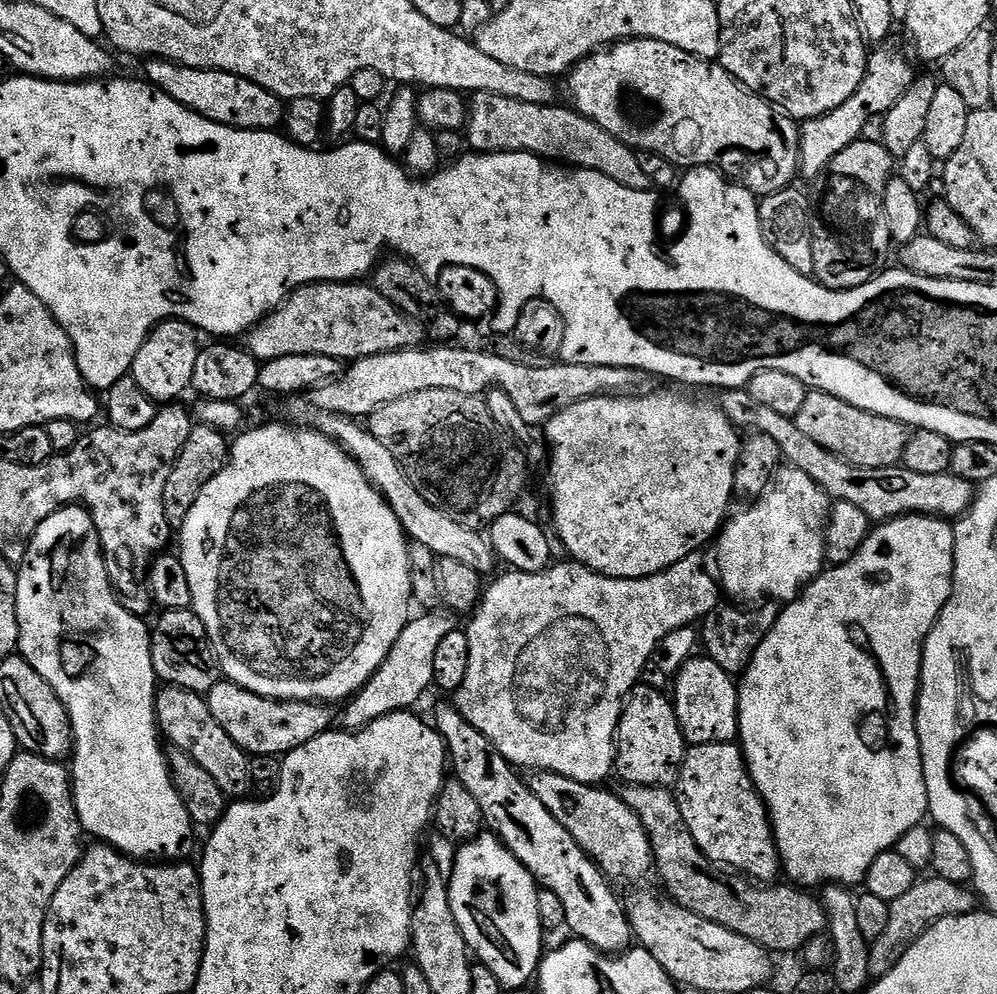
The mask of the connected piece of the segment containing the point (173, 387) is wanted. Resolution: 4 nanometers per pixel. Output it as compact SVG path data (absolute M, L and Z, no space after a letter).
M164 320L156 325L142 342L130 374L134 382L138 382L138 386L142 386L143 392L151 400L155 400L157 405L167 406L179 401L179 396L191 389L194 365L198 362L202 347L199 338L201 339L198 329L192 324L187 324L185 320Z

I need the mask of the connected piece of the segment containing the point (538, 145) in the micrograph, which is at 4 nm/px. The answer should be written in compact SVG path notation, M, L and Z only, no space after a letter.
M478 92L471 97L468 104L468 122L466 125L466 144L473 153L481 152L529 152L545 162L559 162L573 169L585 168L598 174L606 174L618 186L626 186L639 192L649 191L650 185L642 165L636 157L637 151L614 138L614 134L606 134L602 126L598 126L590 118L577 112L575 107L560 108L559 103L534 106L534 102L518 102L514 98L502 98L493 92Z

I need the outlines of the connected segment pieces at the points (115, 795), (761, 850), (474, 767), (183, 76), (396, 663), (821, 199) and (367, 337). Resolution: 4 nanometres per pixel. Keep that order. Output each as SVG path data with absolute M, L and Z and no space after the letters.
M65 506L59 508L54 514L50 514L38 526L38 530L32 535L28 542L28 552L24 555L24 560L18 566L16 574L16 613L18 614L18 630L20 631L20 642L18 645L19 655L24 657L42 678L58 694L62 706L66 706L66 714L70 718L72 727L72 750L70 753L70 775L72 778L72 797L76 813L80 819L80 827L84 829L89 837L97 836L97 841L103 842L110 848L123 852L126 856L131 856L141 862L156 862L163 858L172 862L184 848L184 843L191 838L194 833L194 825L178 790L174 786L172 777L168 774L168 758L165 749L160 749L162 737L156 722L156 693L158 691L158 681L156 671L152 665L152 655L150 646L152 638L149 625L141 617L130 614L120 605L120 597L117 596L115 588L112 587L106 562L103 558L103 550L100 549L100 536L96 532L96 527L92 521L92 513L83 506Z
M739 743L691 745L685 751L674 795L694 842L713 864L757 882L772 882L781 875L768 807L754 786Z
M452 702L437 706L434 727L436 733L444 739L451 771L452 768L456 771L453 772L455 779L460 780L462 786L466 786L466 790L470 790L470 794L474 794L474 802L478 802L478 806L482 806L485 825L508 848L510 854L530 872L540 888L552 890L554 894L558 894L558 899L562 902L563 909L566 910L564 923L567 931L572 931L571 935L575 939L584 940L590 946L597 948L599 952L623 954L633 947L632 927L621 897L619 900L615 890L612 889L615 887L600 871L600 867L585 854L582 846L578 846L578 842L574 842L574 838L570 838L570 830L566 830L566 826L562 826L562 822L558 822L558 818L554 818L554 814L550 814L550 810L546 810L546 806L542 806L542 802L538 802L536 795L528 789L527 783L522 779L521 773L509 764L506 758L502 758L502 754L498 754L498 750L490 742L490 738L486 738L486 734L474 730L474 726L470 726L470 722L466 722L466 718L462 718L462 714Z
M155 58L149 59L145 64L148 65L145 66L143 75L148 83L154 85L159 92L174 98L174 102L186 106L191 112L196 112L210 122L251 132L271 132L285 123L285 101L246 78L238 78L238 74L191 68Z
M420 614L417 618L409 619L407 626L398 634L398 640L384 660L384 664L368 679L360 691L343 705L344 724L348 730L370 726L378 718L391 712L406 712L415 709L416 703L427 694L428 688L433 687L434 654L442 643L442 638L454 630L453 617L436 616L440 614Z
M855 140L842 154L828 163L815 181L816 193L811 193L812 201L812 241L814 242L814 276L825 288L834 292L845 292L851 288L870 282L885 271L889 263L888 251L894 248L890 230L886 230L884 195L886 186L894 175L894 158L886 146L878 142Z
M321 280L318 284L303 284L291 292L273 312L244 333L242 347L261 362L290 358L290 354L322 354L326 358L351 362L419 348L425 340L421 324L398 310L394 302L386 302L371 283Z

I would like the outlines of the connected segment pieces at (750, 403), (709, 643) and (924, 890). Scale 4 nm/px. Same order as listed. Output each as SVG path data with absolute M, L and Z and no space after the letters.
M724 390L719 393L720 409L727 414L737 429L748 434L766 434L778 442L781 457L791 467L810 474L825 494L833 501L850 502L858 506L872 522L896 520L900 516L939 516L941 518L959 518L972 507L974 485L966 478L946 474L914 474L914 470L903 466L890 468L867 468L854 466L841 456L818 446L807 434L798 430L795 419L777 414L750 398L747 390Z
M736 602L721 603L699 625L703 651L708 659L718 662L718 666L722 666L722 670L726 670L733 678L739 677L750 666L766 634L770 634L774 622L780 617L780 610L781 605L776 602L760 602L755 606L741 606Z
M935 874L929 875L929 880L924 878L917 879L914 886L910 886L910 890L906 890L906 894L902 894L902 898L893 900L890 903L890 923L886 925L883 934L874 941L871 941L868 953L870 954L870 977L879 978L884 976L894 967L895 964L906 954L906 950L923 932L927 932L931 924L938 923L942 918L947 916L964 916L967 912L975 912L978 908L978 897L971 887L955 884L954 882L946 882L946 878Z

